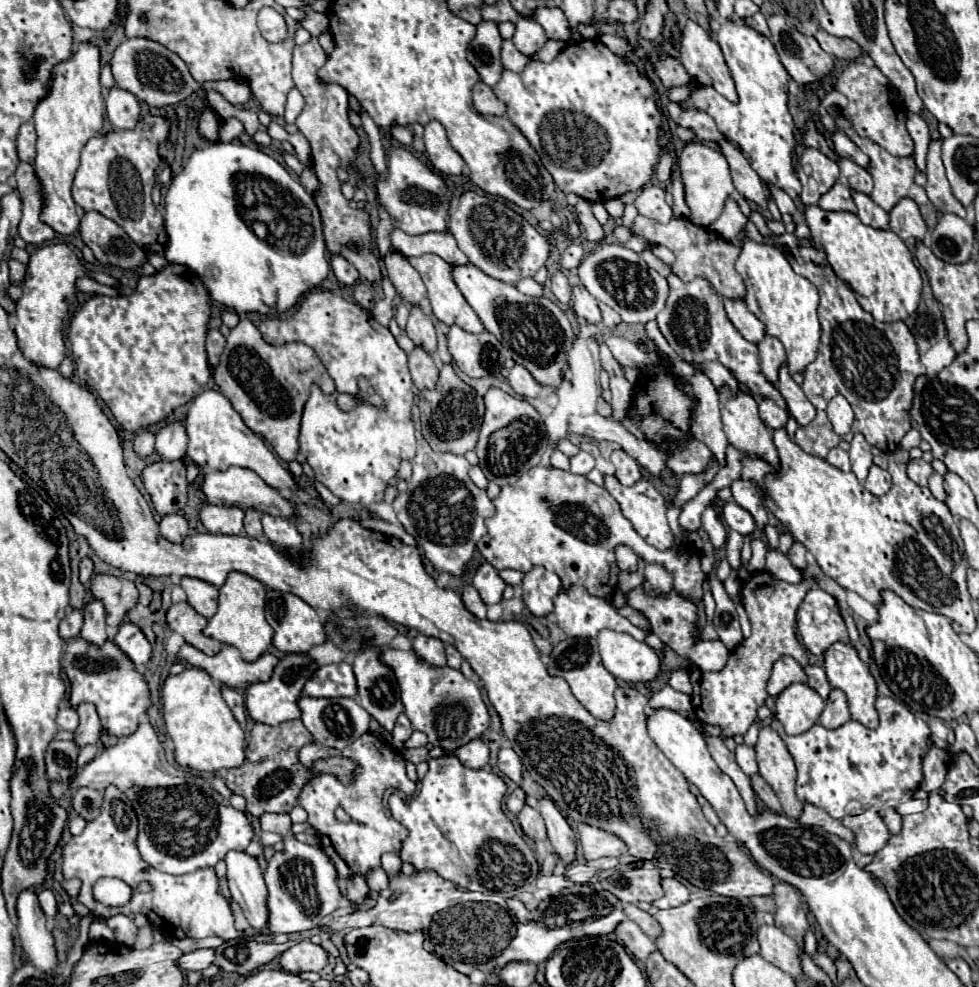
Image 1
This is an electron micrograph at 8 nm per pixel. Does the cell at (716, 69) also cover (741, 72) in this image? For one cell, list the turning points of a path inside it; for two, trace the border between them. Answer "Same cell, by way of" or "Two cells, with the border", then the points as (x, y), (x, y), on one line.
Two cells, with the border (737, 100), (739, 100), (739, 97), (736, 86), (718, 42)

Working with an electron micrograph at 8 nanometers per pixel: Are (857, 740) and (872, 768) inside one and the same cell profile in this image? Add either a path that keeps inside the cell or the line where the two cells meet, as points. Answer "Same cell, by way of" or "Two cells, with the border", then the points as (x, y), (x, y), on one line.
Same cell, by way of (866, 754)

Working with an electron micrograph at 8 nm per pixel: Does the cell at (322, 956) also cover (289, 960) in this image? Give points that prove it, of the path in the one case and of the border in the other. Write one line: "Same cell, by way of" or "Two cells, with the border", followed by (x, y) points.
Same cell, by way of (305, 956)

